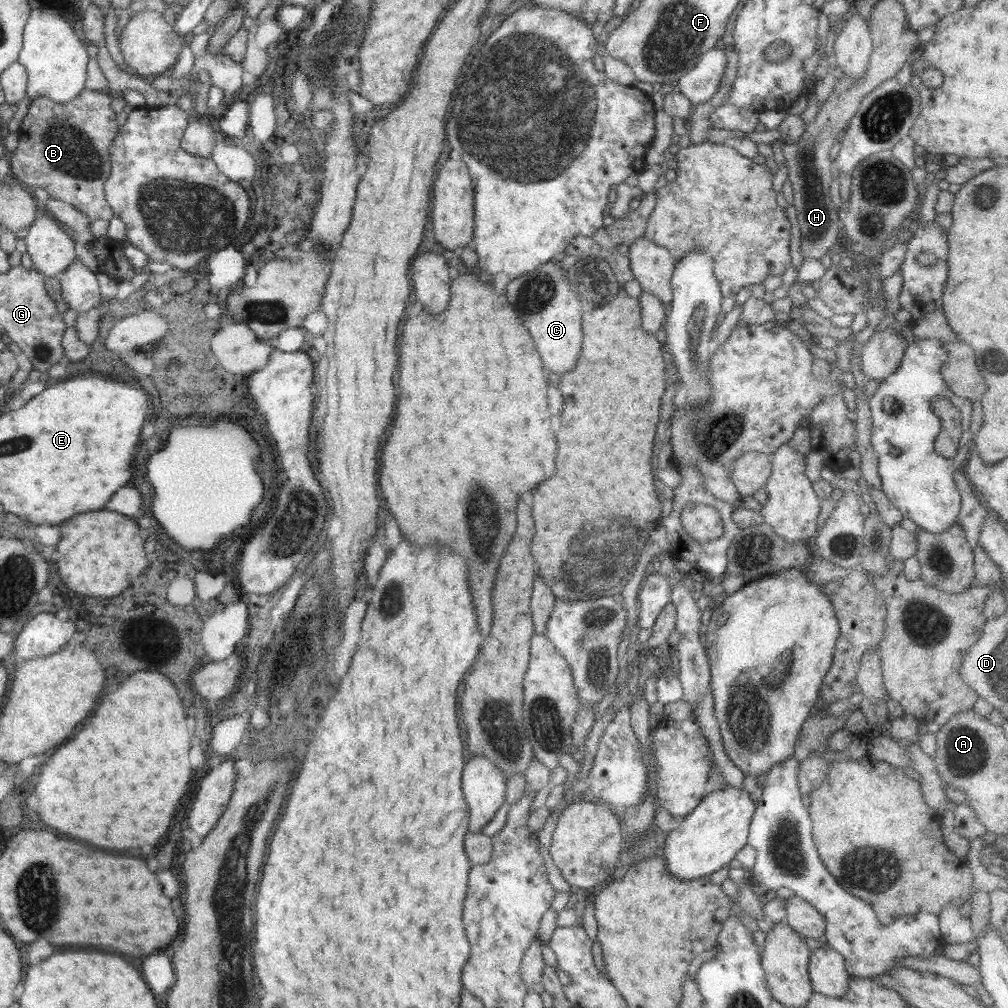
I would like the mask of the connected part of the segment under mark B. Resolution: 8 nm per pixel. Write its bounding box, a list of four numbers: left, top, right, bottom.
[8,88,120,221]

